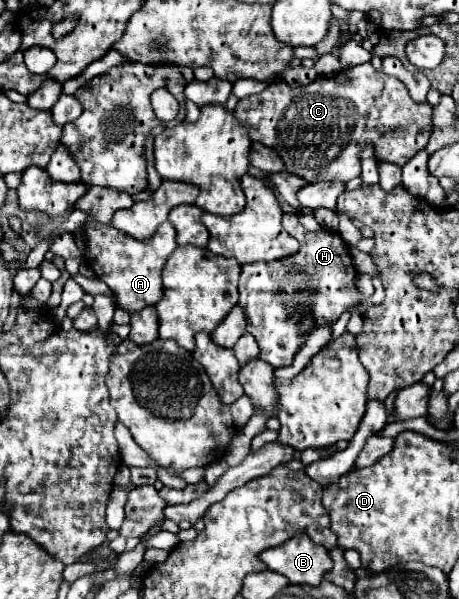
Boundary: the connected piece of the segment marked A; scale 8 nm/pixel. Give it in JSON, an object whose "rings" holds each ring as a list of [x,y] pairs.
{"rings":[[[170,221],[162,223],[162,227],[158,227],[150,239],[146,239],[146,243],[130,239],[130,235],[118,231],[116,227],[110,227],[110,223],[90,223],[90,227],[86,227],[86,239],[86,263],[110,287],[110,291],[116,293],[114,301],[118,309],[134,313],[156,305],[162,299],[162,269],[166,259],[176,249],[176,231]]]}

